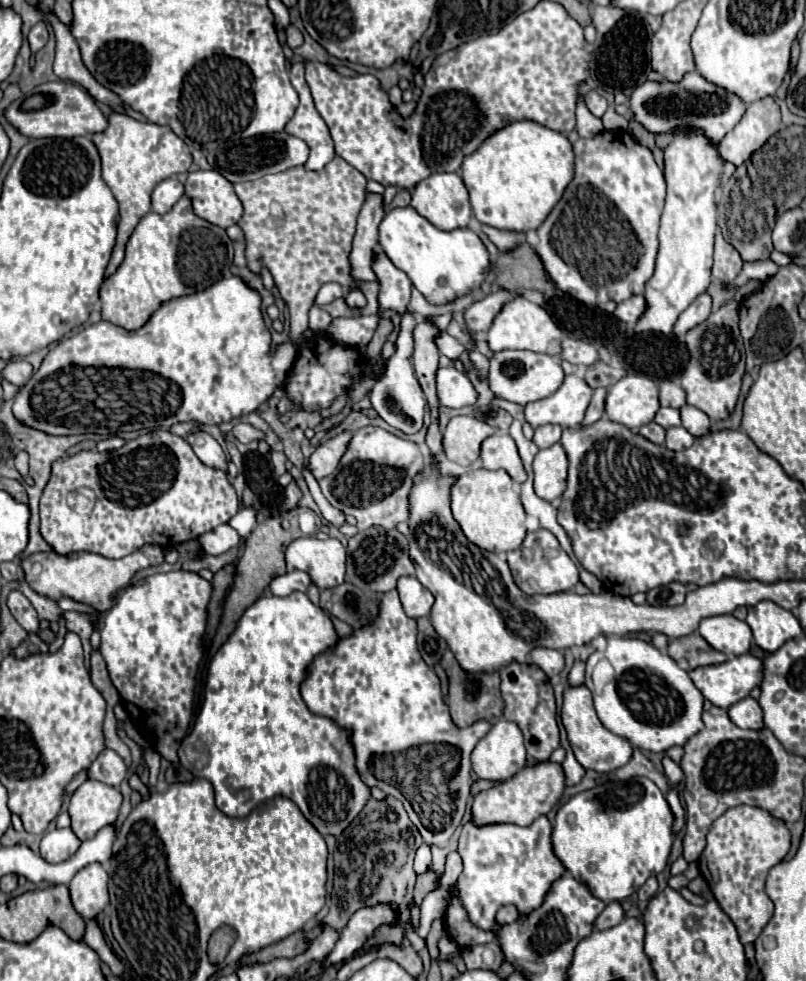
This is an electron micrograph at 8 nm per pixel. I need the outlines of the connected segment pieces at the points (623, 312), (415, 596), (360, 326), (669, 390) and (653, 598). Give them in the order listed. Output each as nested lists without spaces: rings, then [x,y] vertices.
[[[632,296],[630,300],[624,300],[624,302],[618,304],[618,308],[614,310],[614,316],[620,318],[622,322],[634,326],[640,320],[640,316],[646,312],[646,308],[648,306],[646,306],[644,296]]]
[[[412,576],[400,578],[398,592],[400,592],[400,602],[404,606],[404,612],[410,618],[422,618],[422,616],[430,614],[432,604],[434,604],[434,596],[416,578],[412,578]]]
[[[380,314],[376,316],[357,316],[352,318],[334,318],[326,330],[330,340],[342,344],[342,346],[352,346],[352,348],[362,348],[372,340],[372,334],[376,332],[380,322]]]
[[[662,380],[660,382],[660,404],[670,406],[670,408],[682,408],[686,404],[684,388],[674,380]]]
[[[672,582],[668,586],[650,590],[646,596],[648,596],[648,604],[652,604],[652,606],[678,606],[686,600],[686,592],[688,590],[684,584]]]

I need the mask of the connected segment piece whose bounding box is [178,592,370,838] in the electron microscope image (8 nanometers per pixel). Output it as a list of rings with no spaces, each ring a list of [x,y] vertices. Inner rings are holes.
[[[292,592],[290,596],[284,596],[284,598],[280,598],[280,596],[262,596],[260,600],[256,600],[244,612],[242,620],[238,622],[238,628],[228,638],[228,642],[212,658],[210,668],[208,668],[208,676],[206,676],[204,704],[202,704],[198,716],[196,716],[196,722],[194,722],[194,728],[192,728],[190,736],[182,742],[182,746],[178,750],[178,756],[180,756],[180,764],[184,768],[188,768],[196,776],[204,776],[214,786],[216,804],[218,804],[218,808],[226,816],[238,816],[238,818],[242,818],[242,816],[246,816],[246,812],[250,812],[258,804],[262,804],[262,802],[266,802],[266,800],[282,794],[282,796],[290,798],[300,808],[300,812],[306,816],[306,820],[322,836],[336,836],[338,838],[344,832],[344,828],[360,814],[360,810],[364,808],[364,804],[370,800],[370,788],[364,784],[364,780],[358,776],[358,770],[356,770],[356,756],[354,756],[354,748],[352,748],[352,732],[348,728],[338,726],[332,718],[326,718],[326,716],[320,716],[320,714],[310,712],[308,706],[302,700],[302,694],[300,694],[300,684],[308,678],[308,668],[314,662],[314,658],[318,654],[324,654],[326,650],[334,648],[336,644],[338,644],[338,634],[334,630],[334,624],[330,620],[330,616],[324,614],[324,610],[320,606],[312,604],[306,594]]]

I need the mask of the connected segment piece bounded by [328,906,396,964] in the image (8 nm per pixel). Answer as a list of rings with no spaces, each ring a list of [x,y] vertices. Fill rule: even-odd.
[[[386,906],[358,910],[350,918],[348,926],[342,930],[340,940],[328,958],[328,964],[332,964],[332,962],[340,964],[340,962],[348,960],[356,950],[362,948],[362,944],[368,940],[368,936],[374,932],[374,928],[378,928],[382,924],[392,924],[394,920],[396,920],[396,914],[390,912],[390,908],[386,908]]]

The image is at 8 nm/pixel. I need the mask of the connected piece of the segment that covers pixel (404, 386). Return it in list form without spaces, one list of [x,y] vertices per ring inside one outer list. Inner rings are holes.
[[[406,310],[402,314],[402,320],[400,320],[396,352],[390,356],[382,376],[376,380],[376,384],[370,390],[370,402],[372,402],[372,408],[376,410],[378,416],[384,422],[388,422],[392,428],[398,428],[406,434],[414,434],[422,428],[422,418],[424,418],[424,408],[426,408],[422,388],[420,388],[420,384],[414,376],[414,368],[412,368],[412,346],[414,346],[412,332],[414,332],[416,324],[418,324],[416,314],[412,310]]]

